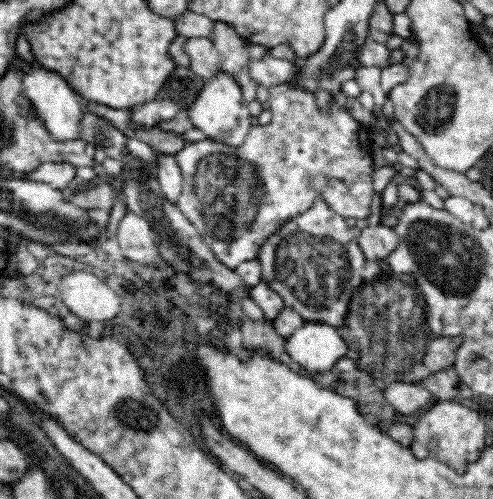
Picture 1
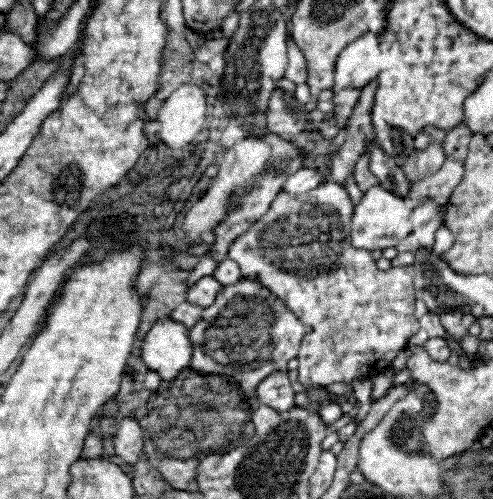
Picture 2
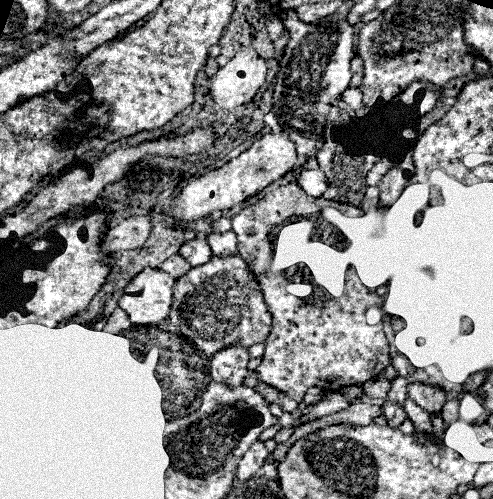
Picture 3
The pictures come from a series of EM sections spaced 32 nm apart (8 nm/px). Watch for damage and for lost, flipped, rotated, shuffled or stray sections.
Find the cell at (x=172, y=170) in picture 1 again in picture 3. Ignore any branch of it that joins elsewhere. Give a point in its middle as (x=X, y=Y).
(x=314, y=183)

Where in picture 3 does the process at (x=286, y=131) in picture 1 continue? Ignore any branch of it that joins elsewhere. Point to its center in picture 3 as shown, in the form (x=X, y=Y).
(x=326, y=334)

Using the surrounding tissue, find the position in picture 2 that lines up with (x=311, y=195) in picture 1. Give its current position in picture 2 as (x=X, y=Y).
(x=314, y=322)

